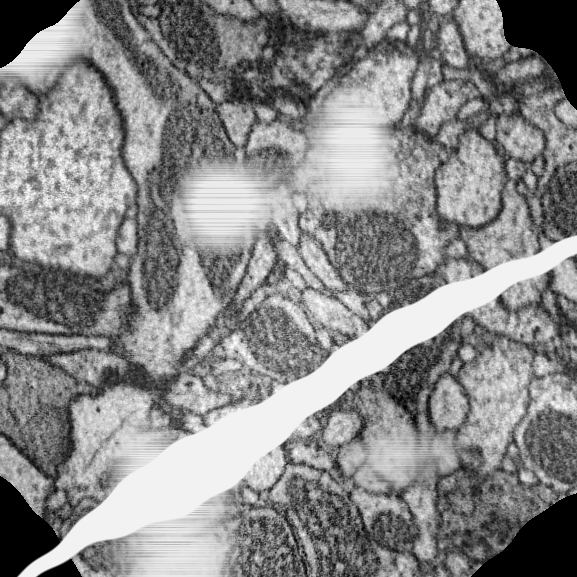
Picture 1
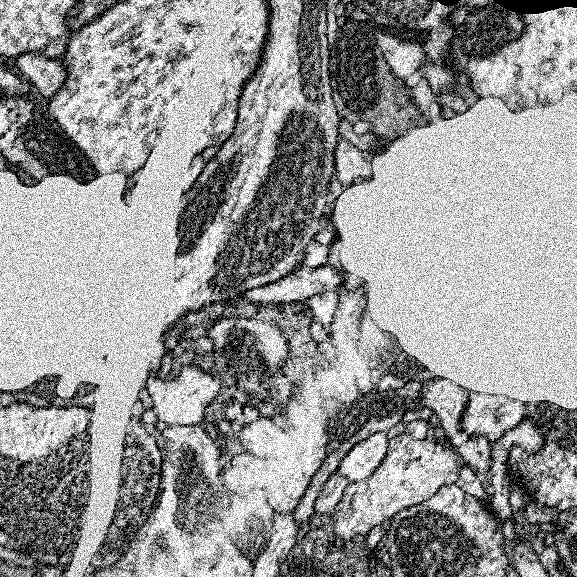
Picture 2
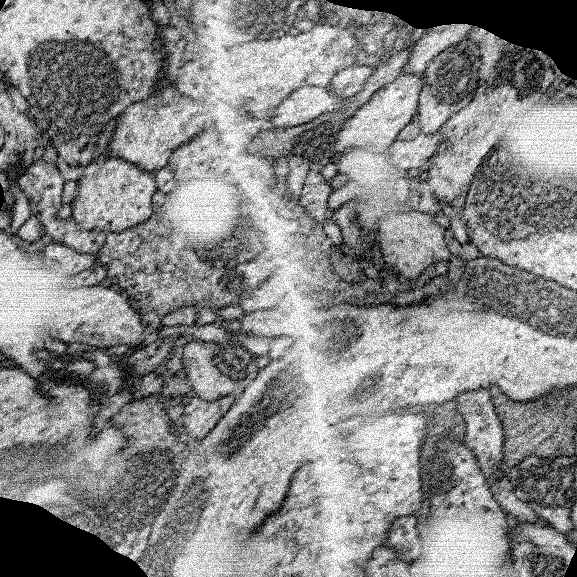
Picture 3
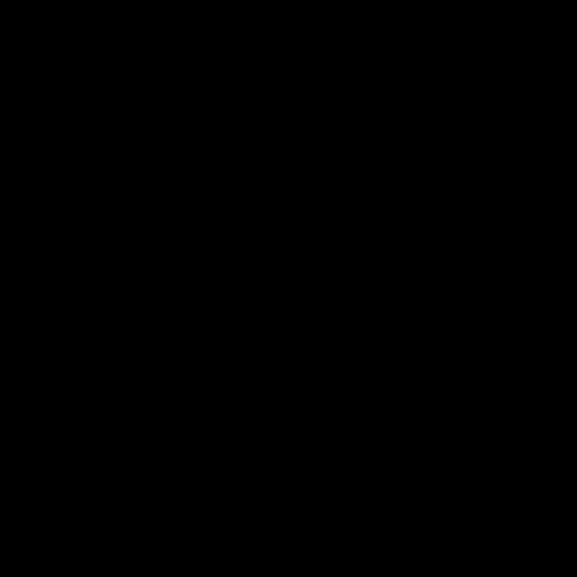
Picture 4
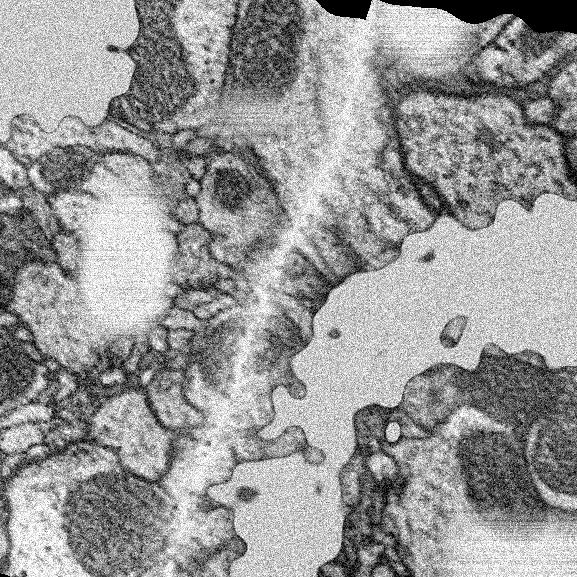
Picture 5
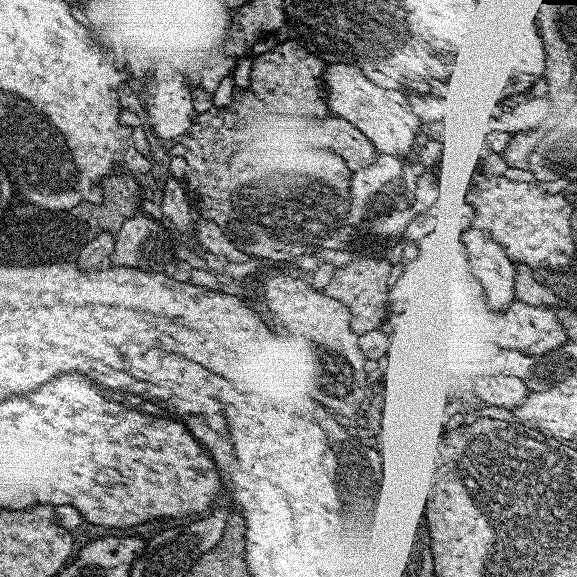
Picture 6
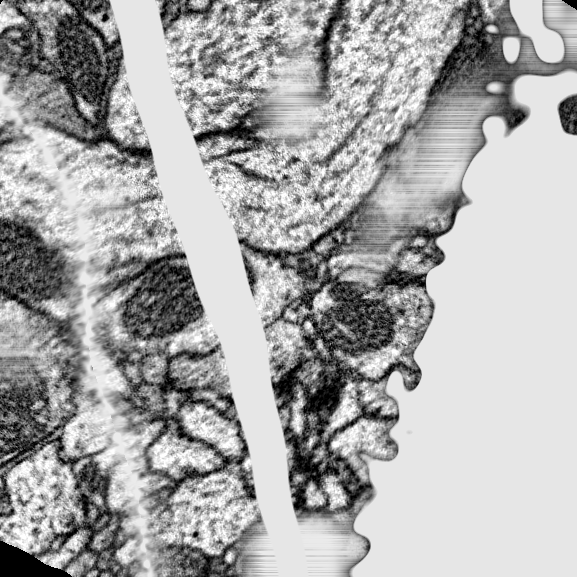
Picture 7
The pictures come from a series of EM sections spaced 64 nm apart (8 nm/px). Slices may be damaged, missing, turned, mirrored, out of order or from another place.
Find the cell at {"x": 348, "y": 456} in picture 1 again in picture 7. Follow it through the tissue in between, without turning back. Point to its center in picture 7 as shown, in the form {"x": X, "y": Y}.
{"x": 84, "y": 435}

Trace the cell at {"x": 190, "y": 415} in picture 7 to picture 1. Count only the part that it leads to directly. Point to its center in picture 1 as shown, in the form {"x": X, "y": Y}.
{"x": 341, "y": 428}

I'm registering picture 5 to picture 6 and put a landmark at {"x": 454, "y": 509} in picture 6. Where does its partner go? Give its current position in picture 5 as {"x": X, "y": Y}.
{"x": 200, "y": 48}

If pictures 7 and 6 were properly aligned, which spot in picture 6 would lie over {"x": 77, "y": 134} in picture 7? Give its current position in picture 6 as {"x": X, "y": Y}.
{"x": 242, "y": 534}

